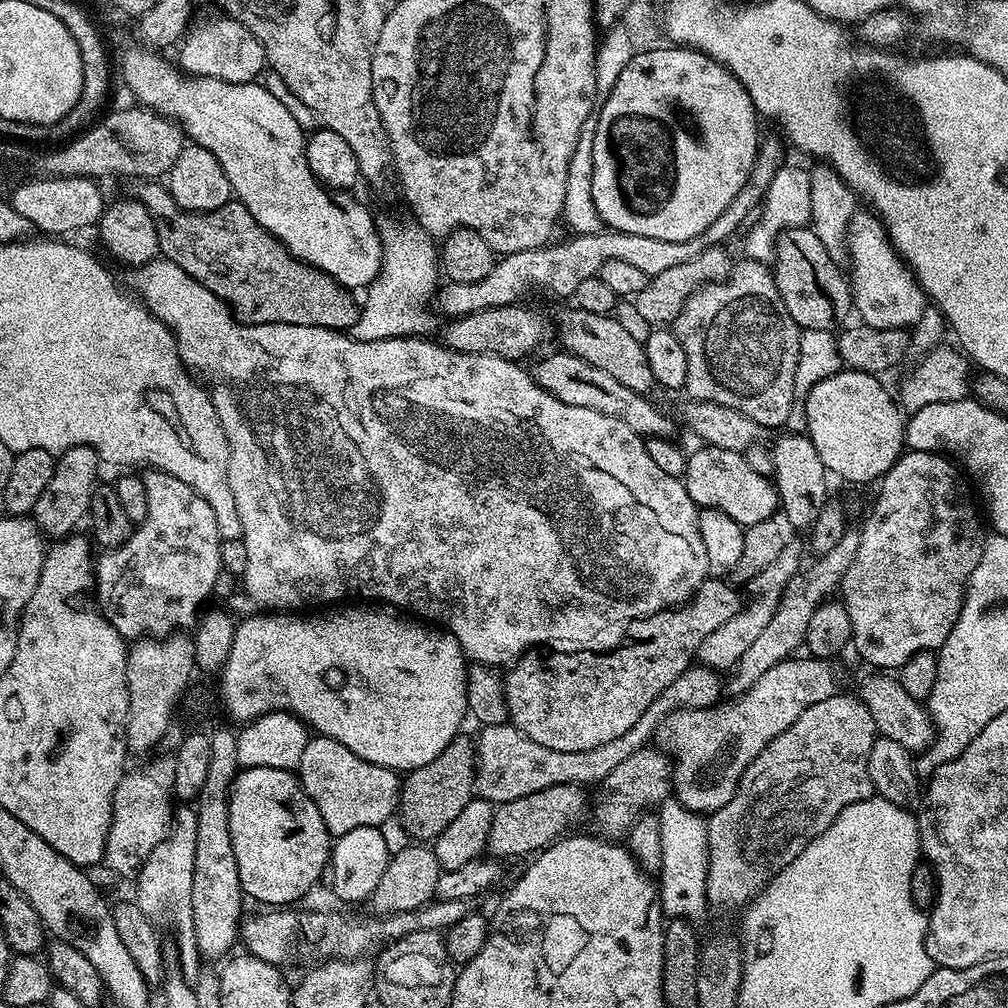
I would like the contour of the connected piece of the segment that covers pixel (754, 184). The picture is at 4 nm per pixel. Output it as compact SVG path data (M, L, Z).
M765 137L757 149L756 160L747 176L746 182L738 194L731 199L730 205L722 215L711 223L700 235L682 242L666 242L665 239L649 238L645 235L626 234L615 230L603 230L592 234L573 235L564 242L547 244L543 248L510 252L497 259L490 274L479 282L454 283L447 281L438 289L434 297L437 311L448 318L465 316L482 309L517 303L524 297L524 290L539 287L558 296L575 295L579 283L599 273L606 261L618 260L628 262L648 277L654 277L682 262L692 261L700 257L702 251L723 245L748 218L761 207L765 191L769 188L774 176L783 169L783 141L777 137Z

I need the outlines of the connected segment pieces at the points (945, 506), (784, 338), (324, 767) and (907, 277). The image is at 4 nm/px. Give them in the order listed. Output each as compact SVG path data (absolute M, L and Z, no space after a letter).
M908 450L879 481L880 493L864 528L859 529L858 552L842 583L842 603L852 623L852 644L866 663L876 667L873 669L899 670L919 651L939 650L954 630L954 622L958 622L964 590L982 558L986 539L964 478L965 473L947 455Z
M741 259L733 267L727 280L719 281L715 284L705 284L703 288L689 298L684 304L683 310L676 315L674 321L674 331L678 342L682 342L682 348L686 350L686 382L683 386L685 393L694 400L705 400L706 402L718 402L722 406L730 406L734 410L738 410L742 414L746 414L750 418L754 418L754 422L758 422L765 430L772 430L779 426L787 425L790 418L790 410L792 405L797 403L794 394L794 370L798 366L798 346L800 345L800 333L802 329L794 322L794 318L790 318L790 314L786 310L786 306L782 302L782 294L776 285L776 278L773 269L769 267L765 261Z
M316 734L309 739L306 750L302 750L298 779L314 806L318 806L318 814L322 814L322 822L326 822L328 835L333 838L350 834L358 826L379 828L397 815L400 806L402 780L397 769L366 762L329 736Z
M857 211L848 228L848 254L852 264L852 299L855 311L860 311L859 319L875 328L911 329L926 307L924 290L911 268L897 254L896 247L888 240L888 229L875 212Z

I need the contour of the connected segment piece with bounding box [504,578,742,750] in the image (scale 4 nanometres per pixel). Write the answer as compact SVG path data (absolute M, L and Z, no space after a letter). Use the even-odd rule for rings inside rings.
M709 578L705 580L704 585L692 595L689 603L679 608L667 608L665 612L655 612L635 621L631 628L632 636L636 641L633 644L624 644L621 648L614 649L613 652L584 652L588 650L529 650L525 652L507 669L504 676L504 693L506 694L510 723L522 734L534 738L534 742L542 742L542 746L550 746L550 750L594 750L594 746L602 746L602 742L610 742L614 738L626 734L626 730L630 730L630 726L634 726L634 722L638 722L638 718L642 718L642 714L650 706L650 702L654 702L654 698L658 698L662 694L662 690L666 690L666 686L670 686L670 682L674 682L674 678L678 678L686 669L693 667L706 634L714 634L718 630L718 626L730 622L730 618L734 618L734 614L740 612L742 596L739 596L735 590L737 591L727 579Z

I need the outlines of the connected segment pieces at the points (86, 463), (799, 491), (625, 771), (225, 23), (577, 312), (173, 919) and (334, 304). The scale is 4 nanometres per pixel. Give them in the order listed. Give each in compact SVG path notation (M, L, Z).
M74 446L70 450L59 453L56 456L54 474L47 484L46 490L42 490L42 498L34 506L30 513L31 519L36 521L37 528L49 541L59 542L75 533L76 528L87 517L88 507L92 492L96 489L102 461L96 451L90 446Z
M788 432L771 445L773 456L773 475L776 491L780 493L782 515L792 524L793 529L811 529L825 502L830 498L828 492L829 473L824 467L822 458L818 458L818 450L814 450L814 442L807 434Z
M645 746L616 766L614 771L601 780L597 787L598 796L592 804L596 829L603 837L616 840L623 837L633 822L643 815L645 810L657 807L669 797L672 777L671 759L654 746Z
M231 18L223 19L216 20L213 24L204 24L197 32L194 30L187 35L178 48L179 67L192 78L209 76L231 84L255 81L266 68L262 42L258 42L258 38L254 38L254 34L250 34L250 30L242 26L242 22Z
M570 308L560 324L563 349L573 356L580 357L592 366L597 366L606 374L612 374L618 382L630 387L636 393L649 395L656 383L653 371L646 362L644 345L626 331L615 317L590 314L577 308Z
M188 804L179 805L173 813L173 824L168 836L154 846L138 869L138 890L134 895L137 906L157 927L172 932L178 950L178 970L190 985L197 985L202 957L197 946L193 922L193 876L198 826L195 809Z
M144 182L135 199L141 200L156 220L160 256L174 262L223 300L237 320L245 324L301 324L350 330L361 309L349 289L332 276L295 259L246 210L232 198L221 208L197 214L180 209L167 187Z

